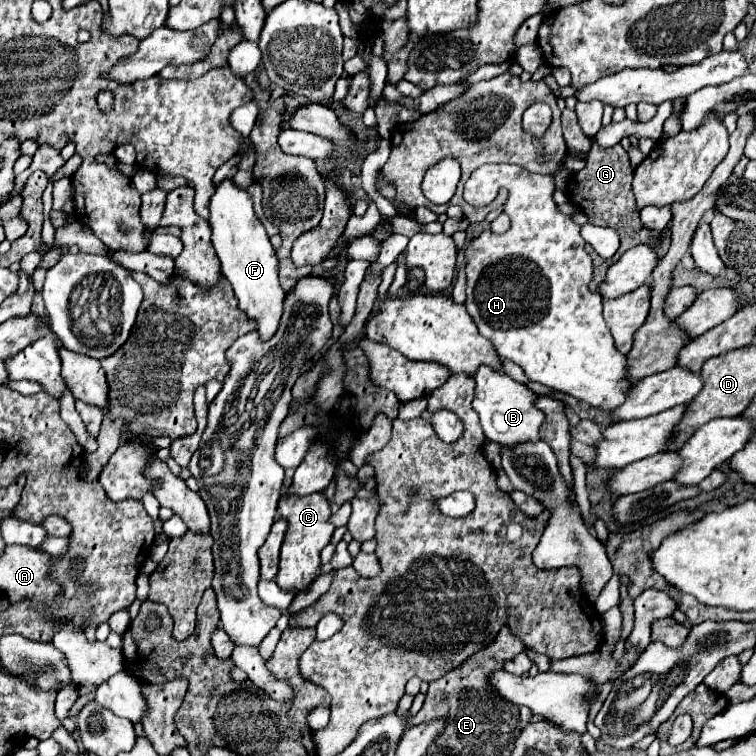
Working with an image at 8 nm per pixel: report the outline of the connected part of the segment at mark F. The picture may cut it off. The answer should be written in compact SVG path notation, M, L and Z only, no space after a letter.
M225 179L215 187L209 211L213 229L211 239L221 261L223 275L233 285L239 309L247 315L249 321L255 321L255 331L259 333L261 341L269 341L279 327L287 293L279 283L275 249L271 247L269 237L253 211L253 199L245 189L237 189L231 179Z

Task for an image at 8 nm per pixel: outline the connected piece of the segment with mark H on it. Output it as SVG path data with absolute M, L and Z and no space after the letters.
M485 164L467 179L463 199L473 207L489 205L501 187L509 189L505 213L511 219L511 229L503 235L483 231L465 249L467 255L467 313L473 317L479 333L491 341L495 351L517 363L529 381L537 381L545 387L569 393L579 401L585 401L603 411L615 409L625 401L629 383L625 379L627 361L615 345L613 337L603 321L603 298L590 291L589 281L593 277L593 261L585 253L585 241L579 235L579 225L571 217L557 213L553 201L553 177L529 173L515 164Z

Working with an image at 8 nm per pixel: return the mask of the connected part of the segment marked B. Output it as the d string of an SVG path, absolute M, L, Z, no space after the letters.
M479 367L473 375L477 381L473 409L477 411L485 437L489 441L495 441L499 445L517 445L521 441L539 441L539 427L545 419L545 415L533 407L535 393L529 391L527 385L513 381L501 371L495 371L491 367Z

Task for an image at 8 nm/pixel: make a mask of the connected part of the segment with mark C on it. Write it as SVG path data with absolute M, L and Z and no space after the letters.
M311 493L311 495L287 495L279 499L277 513L287 521L287 533L281 545L281 563L279 573L275 577L277 585L281 589L305 589L315 577L321 567L319 553L325 545L329 545L329 539L335 531L333 525L329 525L331 515L331 503L323 493Z

